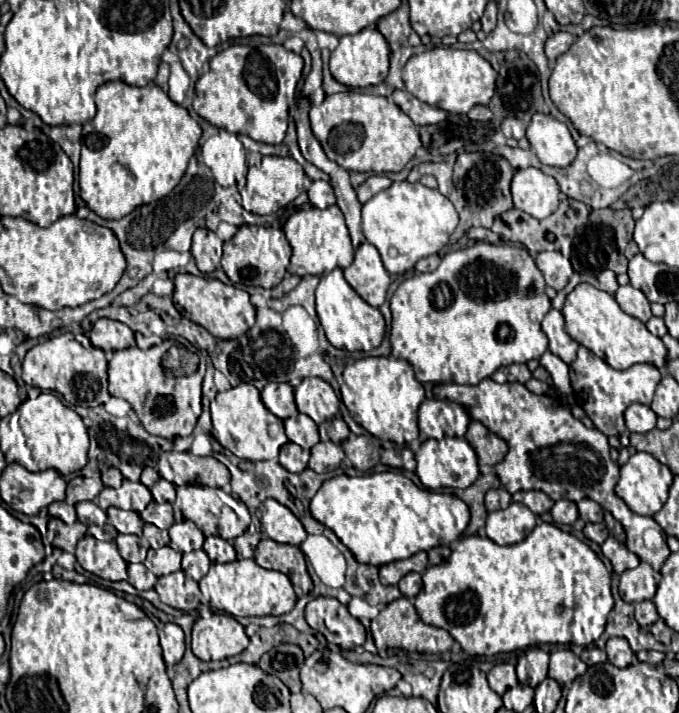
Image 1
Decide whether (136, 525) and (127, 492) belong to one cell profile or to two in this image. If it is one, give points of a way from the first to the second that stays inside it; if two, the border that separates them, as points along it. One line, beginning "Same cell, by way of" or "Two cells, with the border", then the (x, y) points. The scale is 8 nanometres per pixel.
Two cells, with the border (106, 511), (110, 507), (118, 507), (119, 509), (124, 509), (125, 511), (137, 511), (140, 514)

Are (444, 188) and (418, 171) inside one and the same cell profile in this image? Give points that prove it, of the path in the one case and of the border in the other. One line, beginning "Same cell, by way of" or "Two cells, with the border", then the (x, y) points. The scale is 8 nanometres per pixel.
Same cell, by way of (435, 169)

